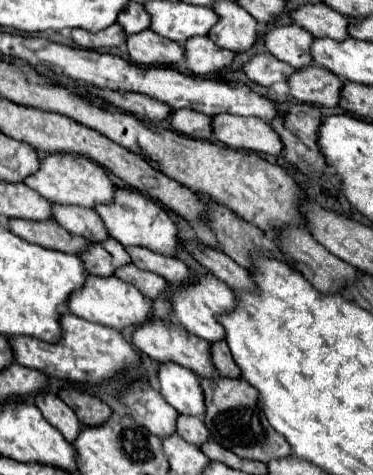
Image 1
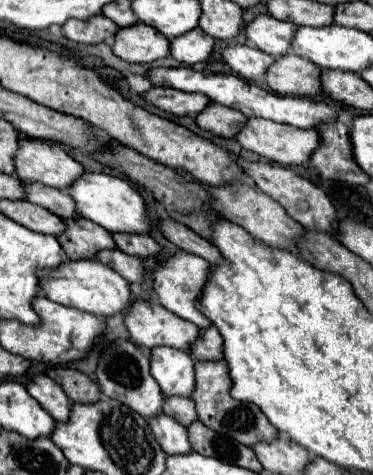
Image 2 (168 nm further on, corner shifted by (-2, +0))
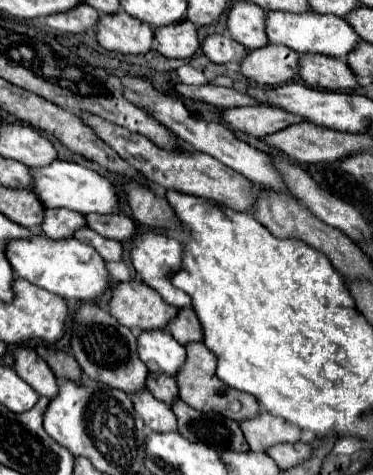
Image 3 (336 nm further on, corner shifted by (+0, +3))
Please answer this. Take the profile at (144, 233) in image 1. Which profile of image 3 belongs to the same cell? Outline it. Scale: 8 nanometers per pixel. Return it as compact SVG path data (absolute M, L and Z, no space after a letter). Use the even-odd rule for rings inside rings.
M54 159L48 167L30 169L30 175L34 175L34 195L44 207L66 207L82 215L88 215L88 213L106 215L106 213L118 211L118 197L116 197L114 185L106 177L98 175L88 167Z

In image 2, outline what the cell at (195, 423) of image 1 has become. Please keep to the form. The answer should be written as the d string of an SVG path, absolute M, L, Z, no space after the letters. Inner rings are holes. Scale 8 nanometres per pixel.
M178 396L166 398L164 400L164 414L172 416L182 426L188 426L188 424L192 424L192 422L198 420L194 402L190 398L178 398Z

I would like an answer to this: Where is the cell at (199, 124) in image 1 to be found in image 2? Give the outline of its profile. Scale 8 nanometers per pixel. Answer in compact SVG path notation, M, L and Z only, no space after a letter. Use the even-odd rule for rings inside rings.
M214 102L208 104L208 108L204 108L204 112L196 116L196 124L200 130L208 130L222 138L232 138L244 126L244 122L246 116L242 116L238 110Z

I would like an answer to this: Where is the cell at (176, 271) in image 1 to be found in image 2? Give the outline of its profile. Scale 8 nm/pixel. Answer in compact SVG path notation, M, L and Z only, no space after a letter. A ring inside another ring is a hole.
M112 234L116 246L130 254L130 256L138 256L138 258L156 258L160 254L160 246L152 240L152 236L148 234Z

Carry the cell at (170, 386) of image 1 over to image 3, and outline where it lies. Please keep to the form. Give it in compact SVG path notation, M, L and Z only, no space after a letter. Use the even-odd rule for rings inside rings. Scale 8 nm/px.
M162 329L158 333L140 333L138 353L150 371L168 375L176 375L186 359L186 349Z

